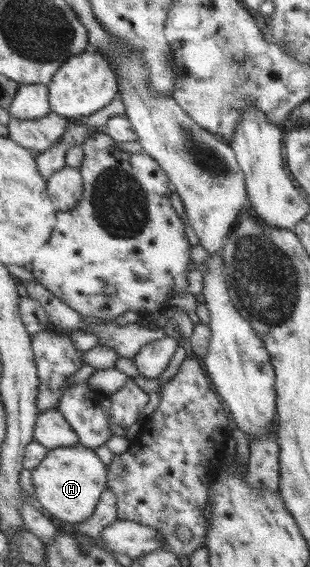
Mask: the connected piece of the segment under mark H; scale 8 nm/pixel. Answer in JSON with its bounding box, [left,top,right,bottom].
[31,444,109,525]

